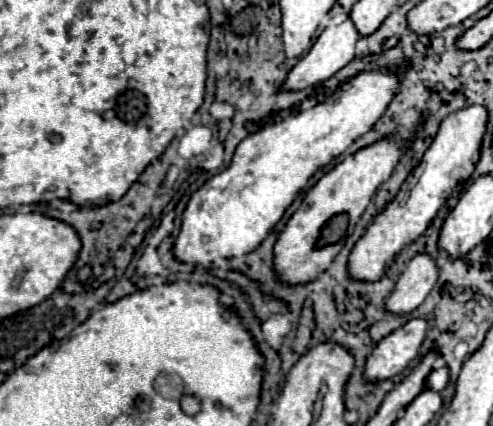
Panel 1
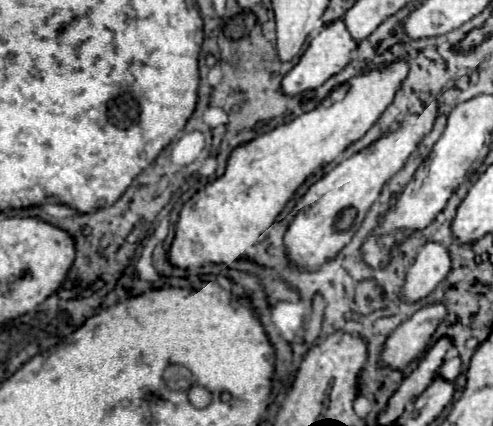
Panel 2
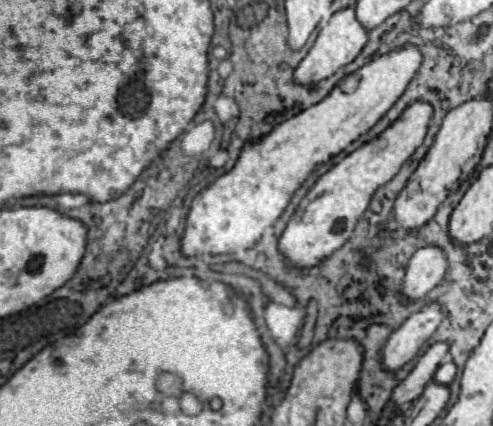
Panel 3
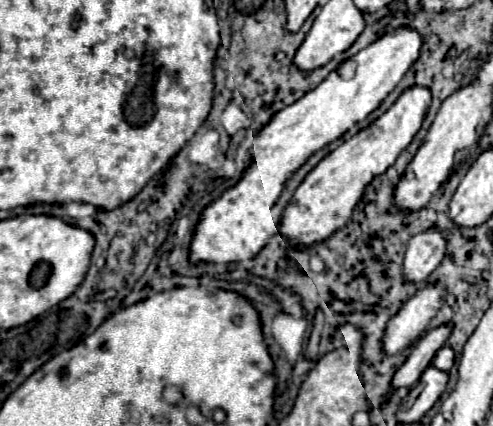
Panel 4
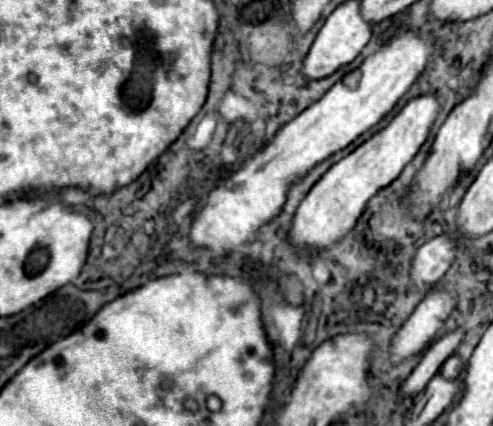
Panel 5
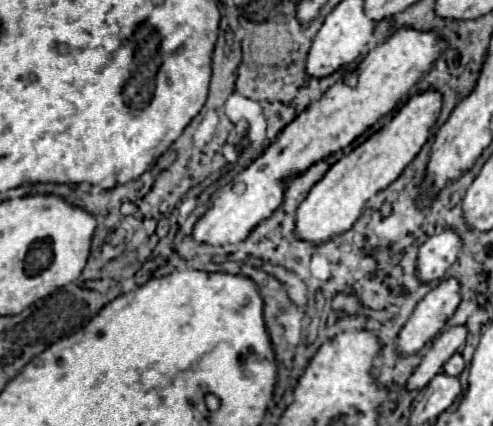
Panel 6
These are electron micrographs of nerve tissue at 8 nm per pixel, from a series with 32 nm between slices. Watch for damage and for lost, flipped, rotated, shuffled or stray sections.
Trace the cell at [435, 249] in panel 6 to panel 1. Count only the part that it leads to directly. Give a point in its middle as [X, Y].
[418, 281]

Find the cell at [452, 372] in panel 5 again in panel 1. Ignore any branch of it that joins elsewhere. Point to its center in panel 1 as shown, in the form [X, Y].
[438, 379]

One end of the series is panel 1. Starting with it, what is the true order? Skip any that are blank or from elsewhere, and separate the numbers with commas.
1, 2, 3, 4, 5, 6

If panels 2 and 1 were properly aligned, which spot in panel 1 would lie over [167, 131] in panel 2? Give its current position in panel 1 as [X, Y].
[176, 123]

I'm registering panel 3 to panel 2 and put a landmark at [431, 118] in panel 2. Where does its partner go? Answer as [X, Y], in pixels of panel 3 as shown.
[422, 126]

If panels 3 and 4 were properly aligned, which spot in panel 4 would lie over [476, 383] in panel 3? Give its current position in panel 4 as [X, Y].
[472, 371]

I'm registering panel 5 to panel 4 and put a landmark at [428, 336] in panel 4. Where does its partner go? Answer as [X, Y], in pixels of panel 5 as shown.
[432, 348]

